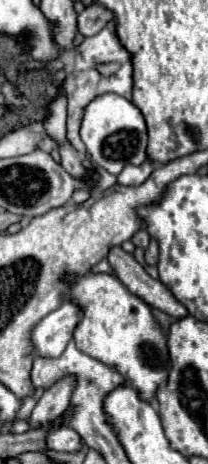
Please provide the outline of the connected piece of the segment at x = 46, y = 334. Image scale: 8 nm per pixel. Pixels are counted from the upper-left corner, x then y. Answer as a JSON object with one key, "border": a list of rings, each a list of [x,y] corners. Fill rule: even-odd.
{"border":[[[66,300],[58,310],[50,312],[32,332],[34,352],[38,356],[60,356],[72,340],[76,324],[82,320],[82,308],[74,300]]]}

